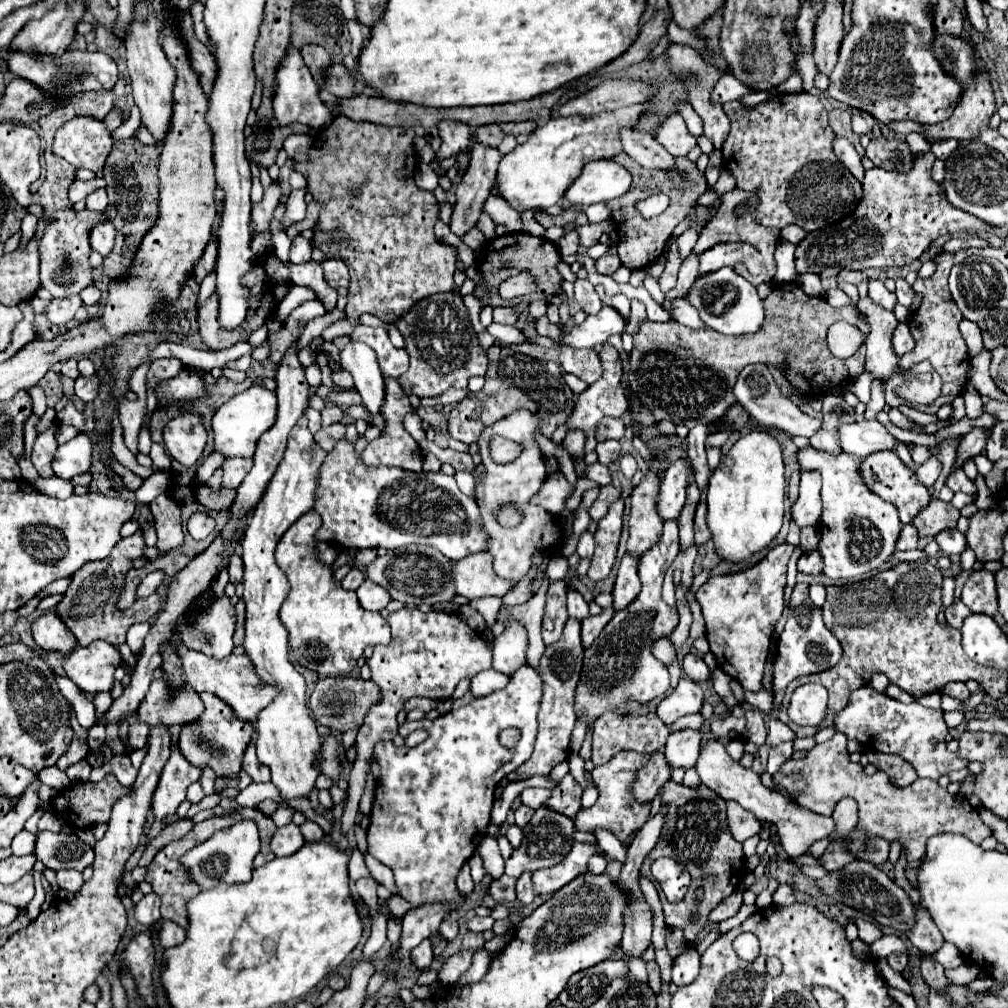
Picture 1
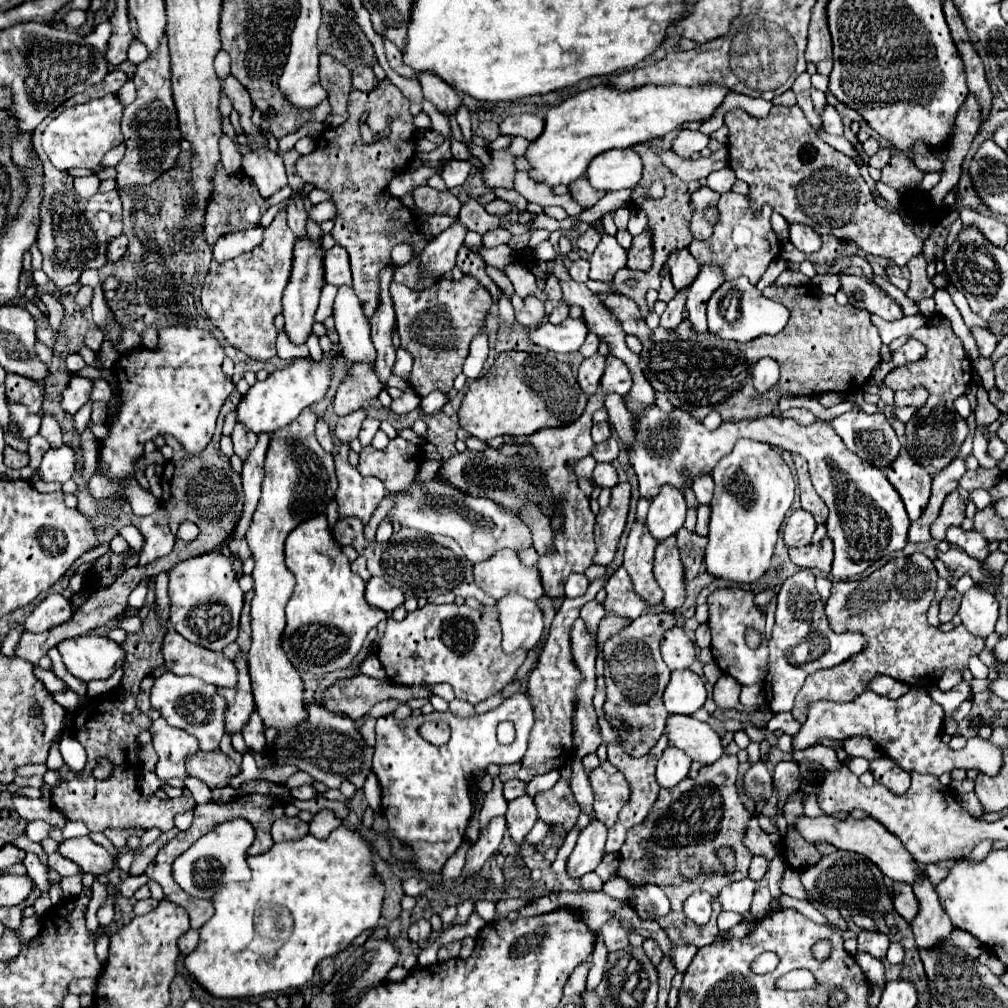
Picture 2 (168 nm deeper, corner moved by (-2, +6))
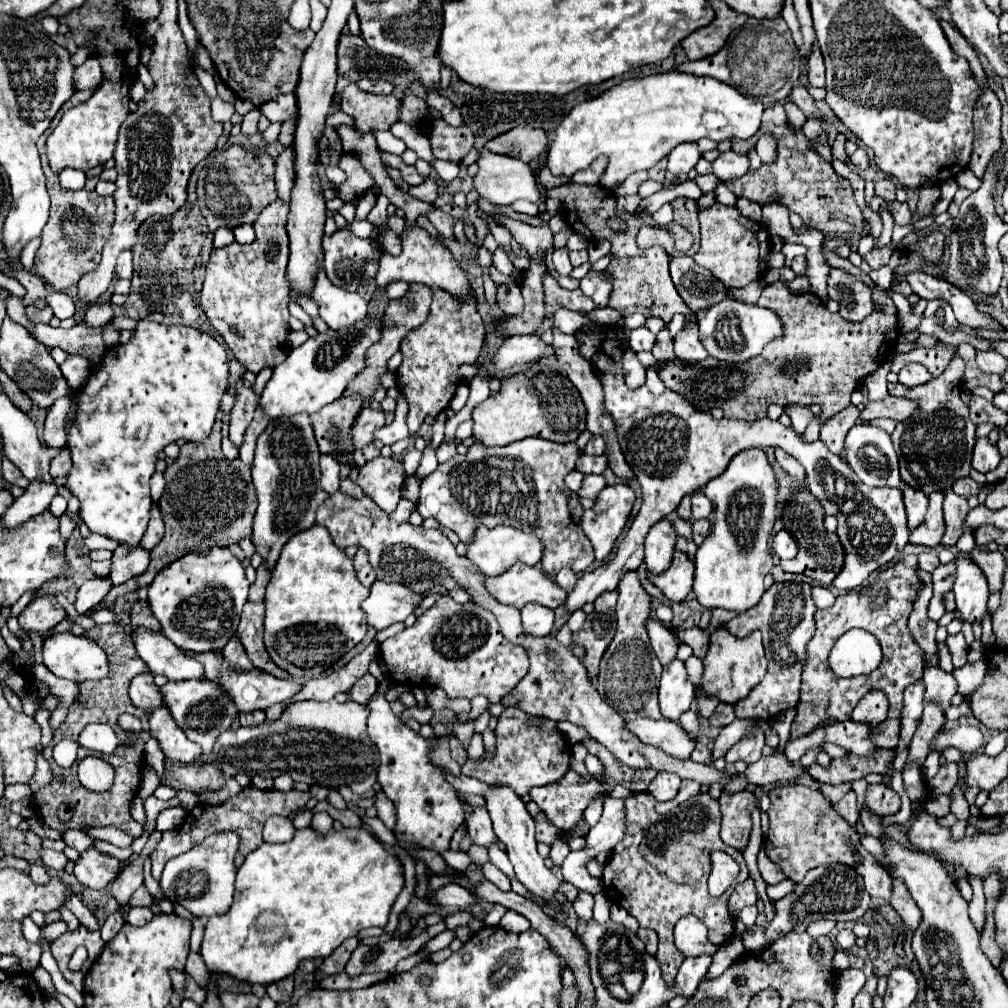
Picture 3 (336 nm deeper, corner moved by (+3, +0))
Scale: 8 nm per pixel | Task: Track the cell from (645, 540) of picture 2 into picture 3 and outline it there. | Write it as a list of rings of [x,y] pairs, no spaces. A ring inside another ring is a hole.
[[[638,572],[626,574],[618,586],[618,604],[616,604],[616,616],[618,616],[618,628],[612,644],[604,652],[604,658],[600,662],[600,674],[596,680],[596,688],[604,702],[608,702],[622,718],[656,718],[660,720],[660,708],[658,708],[658,682],[662,664],[656,658],[648,634],[644,630],[644,622],[650,616],[650,594],[642,588],[638,580]]]

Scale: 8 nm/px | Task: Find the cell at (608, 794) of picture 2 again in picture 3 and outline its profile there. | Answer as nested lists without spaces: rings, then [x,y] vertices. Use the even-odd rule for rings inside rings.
[[[648,792],[626,798],[624,802],[628,830],[624,840],[612,850],[608,866],[604,866],[604,892],[612,902],[624,906],[640,922],[640,926],[656,930],[660,938],[656,960],[662,968],[666,984],[670,984],[676,978],[680,964],[684,962],[684,956],[674,946],[672,938],[672,928],[684,914],[694,914],[706,924],[708,939],[714,945],[720,946],[734,936],[734,918],[728,912],[728,898],[734,886],[730,886],[720,898],[708,894],[706,880],[712,866],[710,854],[722,850],[740,862],[736,884],[748,878],[748,868],[742,854],[720,840],[720,808],[708,792],[700,792],[696,798],[680,804],[676,812],[666,816],[656,814],[656,800]],[[684,874],[688,874],[688,880]]]

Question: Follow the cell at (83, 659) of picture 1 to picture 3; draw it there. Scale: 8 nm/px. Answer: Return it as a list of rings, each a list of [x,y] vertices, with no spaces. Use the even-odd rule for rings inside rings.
[[[54,632],[46,636],[42,656],[44,666],[52,674],[72,682],[100,680],[108,674],[108,658],[104,650],[96,642],[70,632]]]

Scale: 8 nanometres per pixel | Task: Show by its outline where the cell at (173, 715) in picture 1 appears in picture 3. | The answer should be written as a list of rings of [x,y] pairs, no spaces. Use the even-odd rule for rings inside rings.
[[[182,680],[182,682],[168,682],[166,686],[160,688],[162,692],[162,700],[168,706],[168,710],[172,712],[174,720],[180,724],[180,728],[184,730],[184,734],[202,746],[204,754],[212,752],[214,740],[218,738],[220,732],[228,730],[234,722],[234,718],[238,716],[238,708],[236,704],[226,698],[222,694],[222,690],[210,682],[210,680]]]

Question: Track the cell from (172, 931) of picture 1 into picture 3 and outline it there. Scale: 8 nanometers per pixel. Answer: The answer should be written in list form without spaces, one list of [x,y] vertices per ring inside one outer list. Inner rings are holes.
[[[190,952],[190,954],[188,954],[186,972],[196,980],[196,984],[198,984],[198,986],[206,988],[208,978],[210,978],[210,972],[208,972],[208,968],[206,968],[206,964],[204,964],[204,960],[202,960],[202,956],[200,956],[200,954],[196,954],[196,952]]]

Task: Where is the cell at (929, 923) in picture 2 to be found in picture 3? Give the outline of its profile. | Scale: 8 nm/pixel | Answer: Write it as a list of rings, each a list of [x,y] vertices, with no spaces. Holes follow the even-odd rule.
[[[894,880],[890,904],[902,916],[906,926],[916,930],[916,926],[920,924],[920,910],[918,910],[916,902],[912,900],[912,896],[910,896],[910,892],[908,892],[908,888],[906,888],[906,884],[902,880]]]

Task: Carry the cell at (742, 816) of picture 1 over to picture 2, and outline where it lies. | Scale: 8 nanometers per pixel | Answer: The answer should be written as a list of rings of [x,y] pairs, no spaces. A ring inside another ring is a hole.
[[[751,816],[747,822],[747,830],[745,830],[745,838],[743,844],[757,856],[765,856],[767,860],[771,860],[775,856],[775,846],[769,840],[769,836],[761,830],[757,816]]]

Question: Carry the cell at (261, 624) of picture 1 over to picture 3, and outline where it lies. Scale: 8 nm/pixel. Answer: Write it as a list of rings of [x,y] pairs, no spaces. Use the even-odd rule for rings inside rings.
[[[308,414],[270,420],[266,430],[258,438],[252,462],[252,482],[258,494],[252,542],[256,546],[256,552],[268,562],[270,568],[274,568],[282,546],[294,534],[314,526],[316,510],[328,498],[328,494],[320,490],[318,458],[320,452]]]

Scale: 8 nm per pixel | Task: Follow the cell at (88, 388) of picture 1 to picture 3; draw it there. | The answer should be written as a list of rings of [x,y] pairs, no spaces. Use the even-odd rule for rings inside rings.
[[[70,390],[68,396],[60,398],[60,402],[54,402],[46,414],[44,444],[48,448],[62,448],[66,444],[64,442],[64,420],[70,410],[70,404],[72,404],[72,394],[74,394],[74,390]]]

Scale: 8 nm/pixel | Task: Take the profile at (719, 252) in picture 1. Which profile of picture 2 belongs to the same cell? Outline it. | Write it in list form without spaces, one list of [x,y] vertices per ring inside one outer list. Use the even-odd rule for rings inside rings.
[[[701,264],[701,270],[699,270],[697,278],[689,286],[687,310],[689,310],[689,320],[693,324],[693,330],[697,330],[697,332],[705,332],[707,330],[705,304],[707,304],[709,296],[725,280],[725,272],[721,268],[723,268],[721,264]]]

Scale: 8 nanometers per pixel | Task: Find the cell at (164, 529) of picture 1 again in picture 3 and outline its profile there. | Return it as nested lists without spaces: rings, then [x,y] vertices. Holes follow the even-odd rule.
[[[118,546],[112,556],[112,566],[110,566],[110,580],[114,586],[124,584],[126,580],[140,576],[150,562],[150,552],[144,548],[136,550],[124,550],[124,546]]]

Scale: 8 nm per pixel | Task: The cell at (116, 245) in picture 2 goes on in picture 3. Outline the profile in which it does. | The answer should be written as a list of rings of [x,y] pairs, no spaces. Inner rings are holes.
[[[130,250],[120,254],[118,264],[116,264],[116,274],[118,278],[132,278],[132,252]]]

